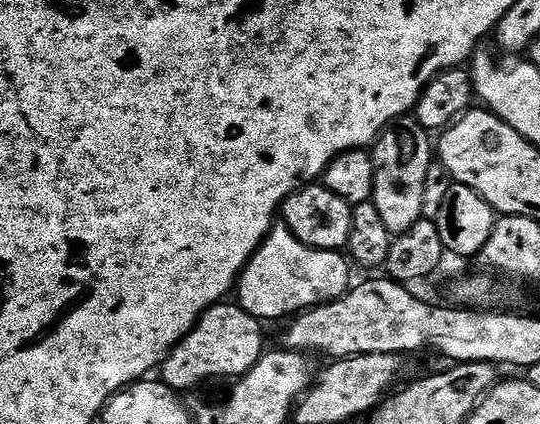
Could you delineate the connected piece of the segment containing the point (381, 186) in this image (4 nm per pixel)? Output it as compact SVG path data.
M402 117L377 136L377 142L371 147L371 154L375 165L375 189L371 202L375 209L379 209L379 217L383 220L383 225L387 225L390 233L395 237L407 233L411 225L423 218L423 185L427 185L427 169L435 161L434 140L430 132L424 131L417 124L416 118Z

